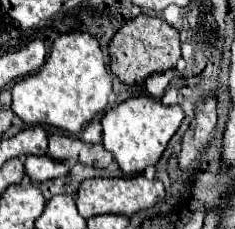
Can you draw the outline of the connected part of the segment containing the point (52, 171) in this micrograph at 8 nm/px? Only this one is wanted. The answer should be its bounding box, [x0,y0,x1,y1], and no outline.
[25,154,69,184]

